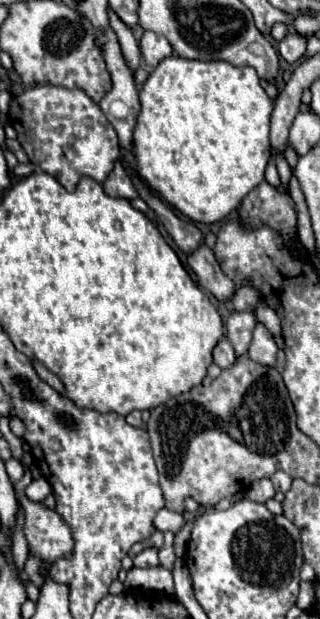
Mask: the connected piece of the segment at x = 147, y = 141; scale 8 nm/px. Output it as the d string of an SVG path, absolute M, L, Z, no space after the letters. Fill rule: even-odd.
M169 56L149 74L147 82L139 90L139 100L141 100L141 112L137 116L137 124L135 124L135 130L133 130L133 154L135 154L135 162L137 162L137 174L161 200L165 200L171 208L175 208L177 212L181 212L189 220L201 222L201 224L213 224L213 222L219 222L219 220L227 218L233 210L239 208L243 196L251 188L255 188L257 184L263 182L265 166L267 166L269 156L271 156L269 118L271 118L271 112L273 112L273 102L265 94L261 82L259 82L259 76L251 66L233 66L233 64L223 62L223 60L201 62L201 60L187 60L187 58L181 58L181 56Z

